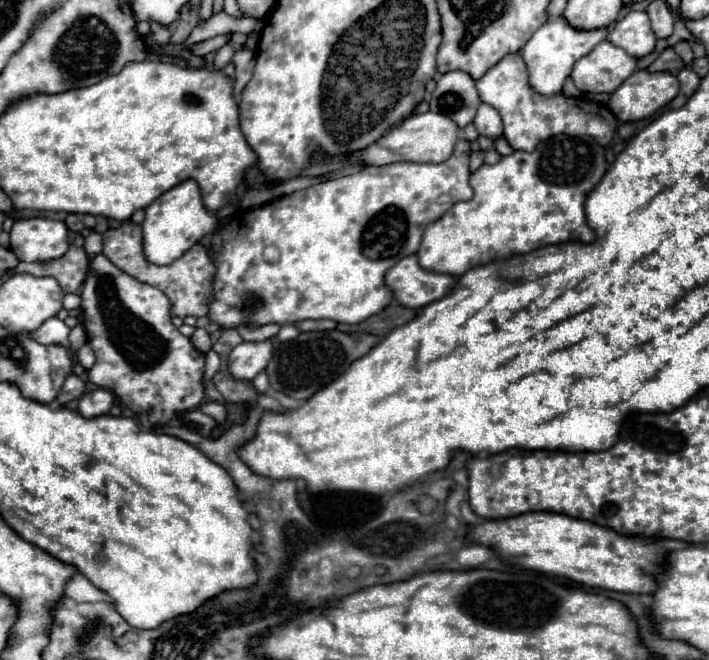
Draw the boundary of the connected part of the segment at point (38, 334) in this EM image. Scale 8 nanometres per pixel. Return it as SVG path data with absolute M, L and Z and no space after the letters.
M51 317L51 319L47 319L37 331L29 333L29 337L35 339L37 343L41 343L41 345L61 345L61 347L69 349L69 353L71 353L69 331L71 331L71 329L69 329L61 319Z

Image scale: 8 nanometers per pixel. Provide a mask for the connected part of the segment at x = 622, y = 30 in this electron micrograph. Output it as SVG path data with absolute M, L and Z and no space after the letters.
M629 11L621 21L615 23L613 33L609 33L607 39L633 57L649 55L657 41L645 11Z

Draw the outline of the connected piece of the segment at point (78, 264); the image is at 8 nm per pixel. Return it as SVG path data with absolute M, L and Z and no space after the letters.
M75 237L69 251L49 263L19 263L17 273L29 273L35 277L55 277L65 293L77 293L87 275L87 253L83 249L83 239Z

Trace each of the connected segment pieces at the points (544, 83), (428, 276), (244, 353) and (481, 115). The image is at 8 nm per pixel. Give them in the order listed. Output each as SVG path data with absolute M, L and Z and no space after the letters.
M549 19L543 27L535 31L535 35L527 41L527 45L521 49L521 57L527 65L529 73L529 85L535 93L551 97L557 95L563 89L565 79L571 73L571 67L577 59L587 55L599 41L607 37L609 29L597 29L597 31L577 31L573 29L565 19Z
M409 255L387 271L385 283L403 307L419 309L445 297L455 281L451 275L421 269L417 255Z
M271 341L241 343L229 355L229 373L237 381L251 381L263 371L273 355Z
M481 105L477 109L477 117L475 117L475 127L481 135L489 137L491 141L503 137L503 121L501 121L501 115L489 107L489 105Z

